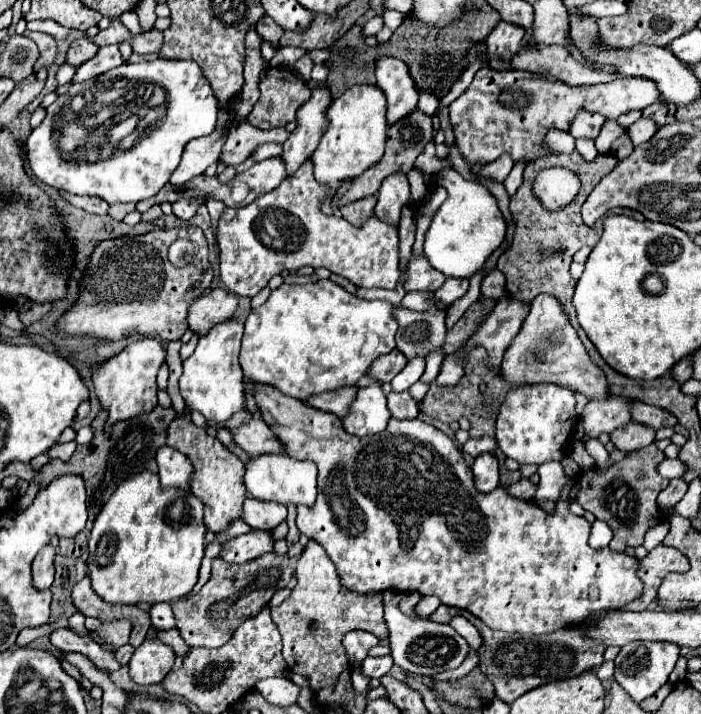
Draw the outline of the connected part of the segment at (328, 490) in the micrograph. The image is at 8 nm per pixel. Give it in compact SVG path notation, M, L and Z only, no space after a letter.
M259 385L255 389L255 399L257 399L263 421L267 421L269 429L279 437L279 441L283 441L283 447L287 449L287 455L295 457L295 459L309 459L309 461L315 461L315 465L317 465L317 471L319 471L317 501L315 501L313 507L303 507L303 505L297 507L297 529L305 537L317 541L325 549L327 557L337 567L337 575L339 575L341 583L347 589L351 589L359 595L365 595L369 591L385 591L385 589L417 591L419 595L435 595L435 597L441 599L443 605L465 609L465 611L473 613L475 617L479 617L481 621L485 621L485 625L491 627L491 629L511 631L511 633L531 633L531 635L553 633L561 627L583 621L583 617L587 617L587 613L605 611L605 609L619 609L619 607L627 605L629 601L633 601L635 597L641 595L643 585L637 577L639 559L633 559L627 553L615 553L609 547L595 551L587 545L591 525L585 521L585 517L577 517L569 511L569 505L571 505L571 501L575 499L575 493L577 493L577 479L567 481L567 485L563 487L563 491L559 495L559 503L555 505L555 511L547 513L541 507L537 507L535 503L527 503L527 501L511 497L503 487L493 489L489 495L479 493L473 485L473 473L465 465L465 461L461 457L461 451L455 447L455 443L443 431L427 425L421 419L403 419L403 421L391 419L383 433L359 439L355 435L345 433L345 429L341 425L341 419L337 415L313 409L309 405L303 405L303 401L295 401L293 397L287 397L283 393L279 393L277 389L269 387L269 385Z

